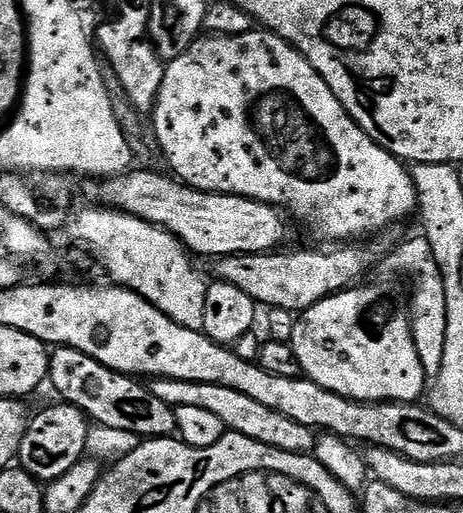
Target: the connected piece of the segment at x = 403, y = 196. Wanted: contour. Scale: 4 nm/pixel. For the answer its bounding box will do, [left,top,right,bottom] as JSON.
[153,30,419,242]

